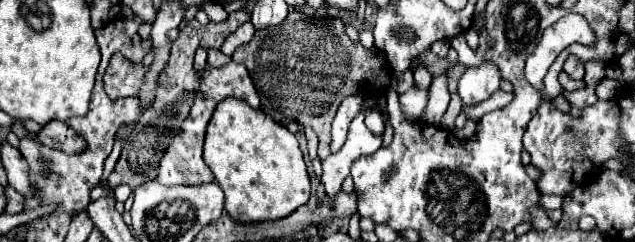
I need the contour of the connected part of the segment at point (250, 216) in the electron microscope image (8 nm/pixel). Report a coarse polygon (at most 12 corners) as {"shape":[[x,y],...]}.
{"shape":[[226,97],[204,161],[240,223],[310,197],[298,139]]}

